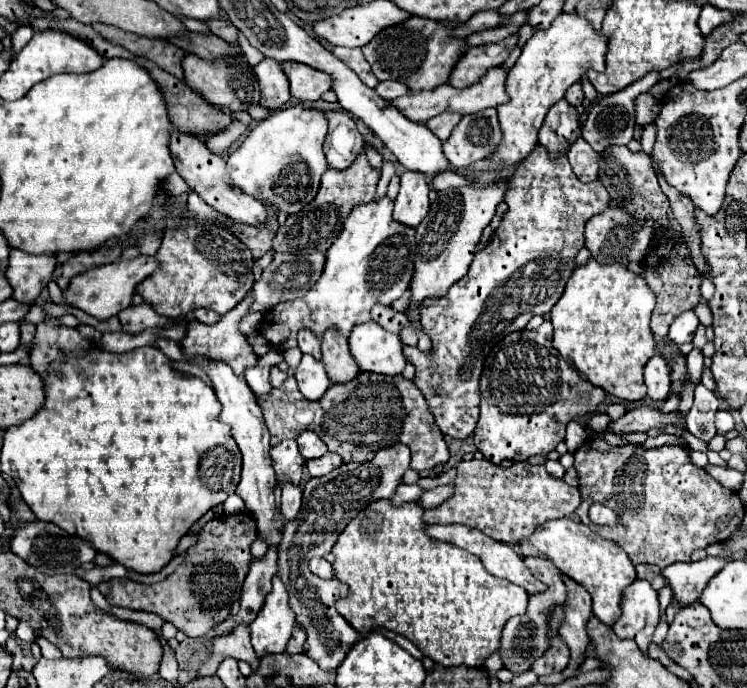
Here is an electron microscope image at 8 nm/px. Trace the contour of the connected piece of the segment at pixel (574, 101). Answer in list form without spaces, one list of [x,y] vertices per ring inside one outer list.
[[[581,81],[573,83],[573,85],[567,89],[565,99],[567,99],[573,107],[579,107],[579,105],[583,103],[583,89],[581,89]]]

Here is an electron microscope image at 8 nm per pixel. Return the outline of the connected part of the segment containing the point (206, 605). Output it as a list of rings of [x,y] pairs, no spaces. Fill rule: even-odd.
[[[233,515],[211,519],[199,533],[195,545],[187,549],[185,563],[181,563],[169,577],[161,583],[143,585],[131,579],[109,579],[97,583],[97,589],[105,595],[111,605],[129,607],[133,611],[151,611],[165,621],[173,623],[189,637],[201,637],[219,623],[223,623],[233,605],[241,597],[241,587],[245,575],[249,571],[251,561],[251,543],[257,537],[255,519],[247,515],[245,519],[237,519]]]

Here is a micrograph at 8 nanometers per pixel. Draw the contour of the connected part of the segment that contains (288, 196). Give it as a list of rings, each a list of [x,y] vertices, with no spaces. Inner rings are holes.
[[[303,105],[279,109],[277,113],[271,113],[267,119],[259,121],[245,141],[229,155],[227,159],[227,175],[231,179],[233,187],[239,187],[245,195],[251,195],[259,201],[267,201],[275,205],[281,213],[293,215],[303,209],[303,205],[311,203],[311,199],[317,195],[319,179],[323,171],[327,169],[327,161],[323,155],[323,139],[327,133],[327,119],[321,111],[305,109]]]

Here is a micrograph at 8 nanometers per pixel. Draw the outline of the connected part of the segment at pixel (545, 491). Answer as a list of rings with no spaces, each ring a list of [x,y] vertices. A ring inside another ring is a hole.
[[[459,461],[455,465],[455,495],[443,505],[429,509],[425,523],[463,523],[475,527],[501,543],[519,543],[529,537],[539,525],[551,519],[573,515],[579,507],[579,489],[567,485],[545,471],[543,465],[531,465],[527,461],[513,463],[509,469],[491,465],[491,461]]]

